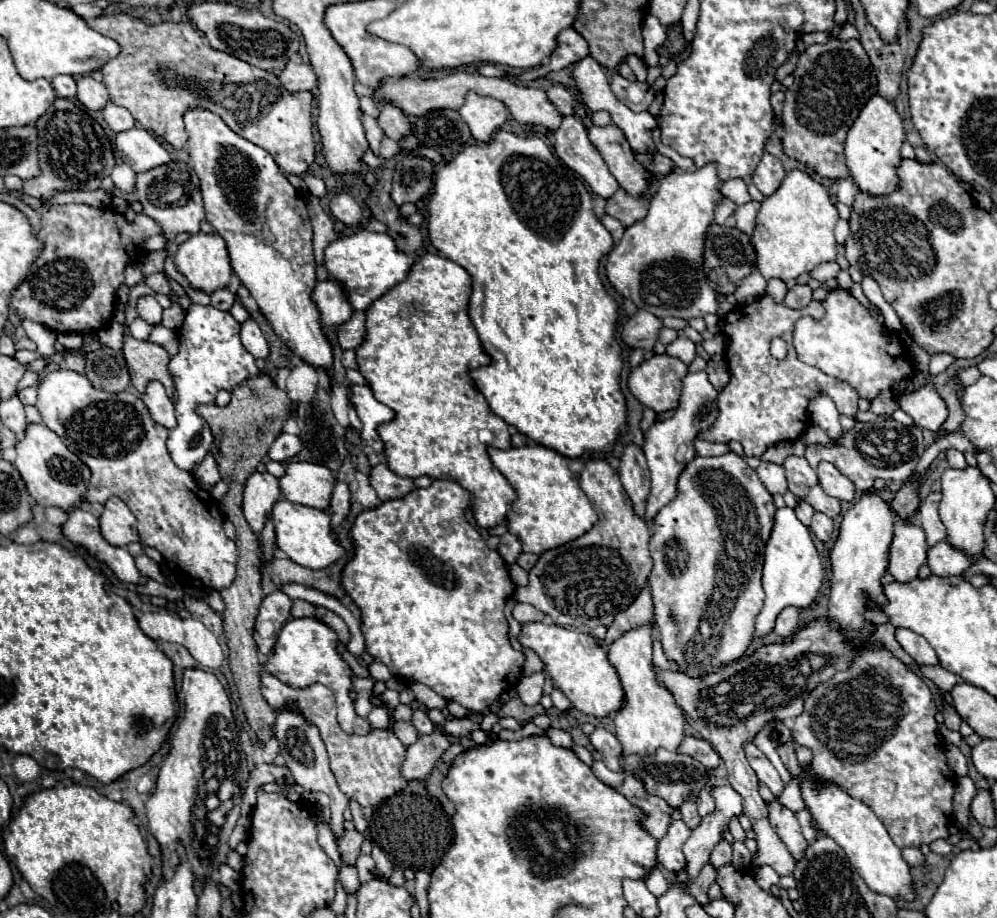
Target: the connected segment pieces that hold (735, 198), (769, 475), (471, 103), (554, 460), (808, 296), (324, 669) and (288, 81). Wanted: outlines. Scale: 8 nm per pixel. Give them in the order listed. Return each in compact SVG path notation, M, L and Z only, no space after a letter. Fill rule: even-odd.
M742 178L726 180L726 182L722 184L722 194L724 194L726 198L730 198L736 206L738 206L738 204L744 204L744 202L750 200L748 190L746 190L746 182L744 182Z
M762 462L758 468L756 468L762 484L766 486L766 490L770 494L784 494L788 490L786 486L786 476L784 476L784 468L778 466L778 464L772 464L772 462Z
M470 90L468 98L464 100L464 106L458 110L458 114L464 118L472 136L478 142L488 142L492 138L492 134L506 122L508 108L496 98L480 96Z
M532 444L520 448L488 448L492 464L504 474L516 492L516 500L508 512L508 532L518 536L524 552L542 554L556 546L576 540L586 534L596 522L598 514L588 496L580 490L576 474L568 468L568 458L548 450L546 446Z
M796 284L784 298L784 306L792 306L794 310L802 310L812 300L812 290L808 286Z
M298 618L298 620L288 620L284 628L280 630L276 644L272 652L266 656L266 672L276 676L280 682L292 686L292 688L306 688L314 682L320 682L328 686L336 694L336 704L338 704L338 722L344 732L350 734L368 734L372 728L368 722L354 712L354 702L348 698L348 692L352 690L352 670L348 664L338 656L336 652L336 642L338 636L332 628L326 624L312 620L312 618Z
M288 62L286 68L282 72L276 74L280 78L280 82L284 82L284 88L288 92L300 92L300 90L310 90L316 94L316 86L318 86L318 78L312 70L312 66L308 64L296 64L296 62Z

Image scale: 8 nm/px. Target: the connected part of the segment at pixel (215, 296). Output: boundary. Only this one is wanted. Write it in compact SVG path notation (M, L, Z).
M220 289L210 295L211 305L221 311L228 311L235 302L235 295L228 289Z

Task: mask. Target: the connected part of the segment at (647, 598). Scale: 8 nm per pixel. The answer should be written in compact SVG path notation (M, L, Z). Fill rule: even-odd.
M648 584L640 590L640 594L636 596L636 600L628 606L628 610L620 612L612 626L608 626L608 634L604 638L606 644L612 644L620 634L624 634L626 630L634 628L634 626L640 626L640 624L650 624L654 618L652 618L652 596L650 596L650 588Z

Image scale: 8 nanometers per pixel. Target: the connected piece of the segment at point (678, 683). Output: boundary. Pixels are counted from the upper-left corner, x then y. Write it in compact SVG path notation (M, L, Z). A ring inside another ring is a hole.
M816 618L814 622L806 624L800 628L792 638L780 642L780 644L764 644L760 646L752 656L742 658L742 670L736 670L736 662L724 664L712 674L704 674L700 678L692 678L682 672L670 672L670 670L660 670L656 668L658 682L664 684L676 698L676 704L682 708L686 722L704 738L708 740L714 750L720 754L728 768L728 782L730 786L742 796L742 806L744 814L750 818L752 828L756 832L756 844L758 852L754 854L752 862L756 866L772 866L778 876L790 876L794 870L796 860L792 854L788 854L788 848L784 842L778 838L776 830L772 828L768 820L768 810L766 802L758 794L758 778L756 772L750 768L744 752L742 752L742 742L752 740L760 726L766 726L768 722L780 720L792 720L802 714L804 700L808 694L820 684L832 678L840 670L848 670L852 666L852 658L860 654L860 646L876 646L880 642L886 650L892 650L892 656L900 658L906 666L914 666L922 672L922 676L930 678L942 692L952 690L956 684L962 682L960 676L944 670L942 666L920 666L910 654L902 650L902 646L894 640L894 626L892 624L880 624L884 628L886 638L876 638L876 626L872 632L872 638L868 640L854 640L848 636L848 630L834 630L830 628L830 618Z

